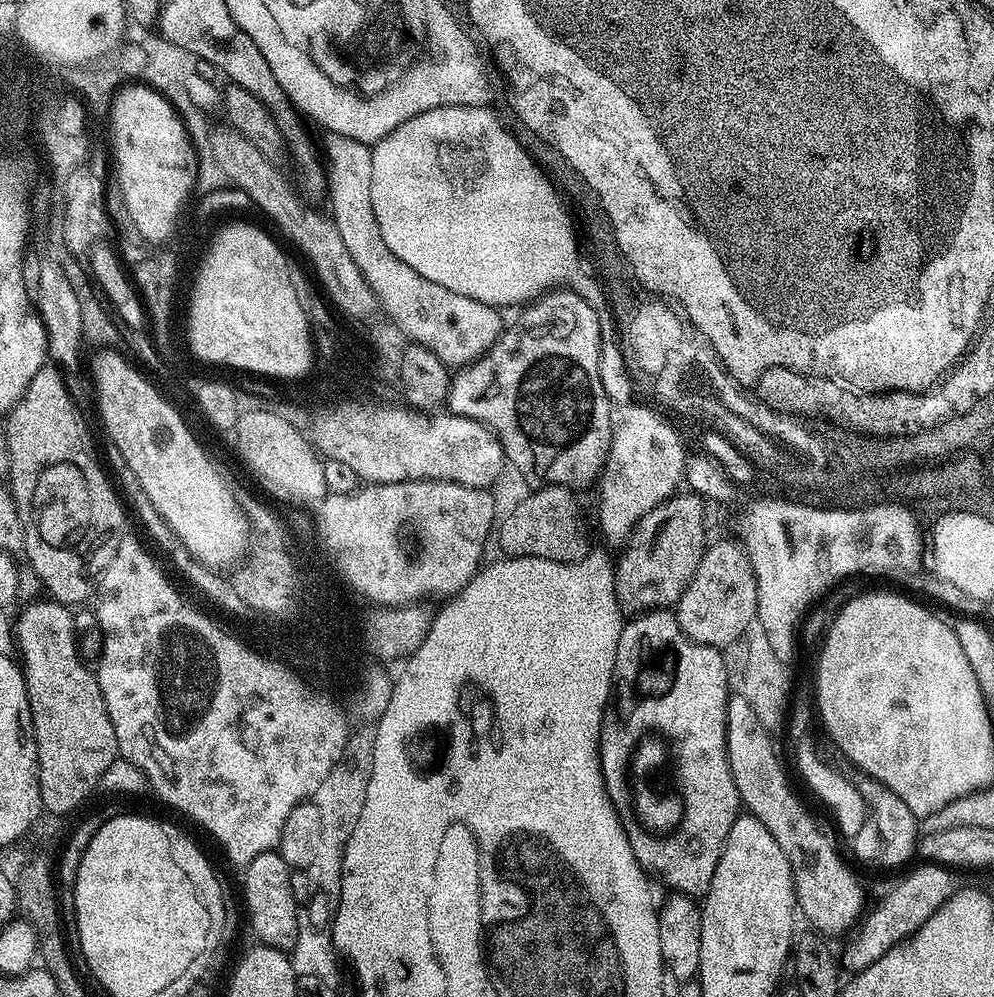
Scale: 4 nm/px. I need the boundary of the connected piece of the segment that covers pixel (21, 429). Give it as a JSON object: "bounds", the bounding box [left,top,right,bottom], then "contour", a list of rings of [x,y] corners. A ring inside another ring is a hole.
{"bounds":[3,366,126,606],"contour":[[[45,366],[30,378],[30,386],[22,398],[7,413],[8,425],[3,425],[10,452],[10,470],[7,479],[18,518],[22,522],[24,547],[22,556],[28,559],[27,567],[42,585],[49,597],[65,606],[80,604],[93,595],[96,581],[110,566],[110,558],[118,550],[118,542],[126,534],[124,508],[116,497],[110,481],[96,465],[96,452],[92,449],[92,436],[78,405],[68,393],[65,373],[55,366]]]}

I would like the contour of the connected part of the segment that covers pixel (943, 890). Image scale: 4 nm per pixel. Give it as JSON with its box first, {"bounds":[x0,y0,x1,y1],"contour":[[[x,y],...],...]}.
{"bounds":[842,862,958,973],"contour":[[[924,862],[919,866],[921,868],[914,869],[905,880],[898,881],[873,908],[871,905],[859,921],[854,934],[843,941],[842,964],[847,971],[849,968],[849,973],[866,970],[866,966],[878,962],[878,958],[882,958],[882,954],[889,952],[895,944],[913,936],[952,897],[953,892],[957,891],[958,883],[952,877],[955,876],[953,869],[931,862]]]}

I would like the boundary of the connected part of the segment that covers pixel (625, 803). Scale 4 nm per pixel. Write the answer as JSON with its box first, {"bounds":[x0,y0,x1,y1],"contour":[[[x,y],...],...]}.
{"bounds":[600,611,742,898],"contour":[[[671,611],[641,612],[633,615],[625,623],[618,638],[614,695],[604,717],[604,725],[600,727],[600,769],[604,775],[604,785],[610,802],[616,808],[616,813],[619,814],[622,826],[626,830],[630,850],[634,850],[634,858],[638,858],[638,862],[649,877],[656,879],[657,876],[668,890],[682,896],[700,898],[711,888],[714,870],[718,866],[718,858],[722,854],[726,838],[730,834],[730,826],[734,826],[737,816],[742,812],[740,795],[734,786],[734,774],[730,774],[730,762],[726,754],[726,710],[730,695],[728,681],[730,675],[723,661],[721,649],[687,640]]]}

